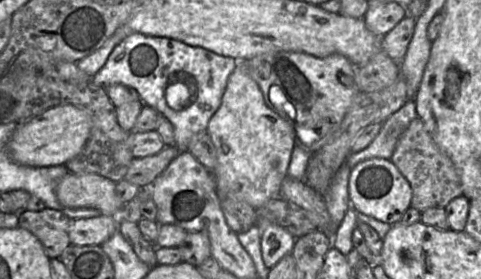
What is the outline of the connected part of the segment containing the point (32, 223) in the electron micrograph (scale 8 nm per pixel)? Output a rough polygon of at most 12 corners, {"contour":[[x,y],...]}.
{"contour":[[51,208],[26,209],[19,227],[34,234],[47,256],[71,244],[73,220]]}

